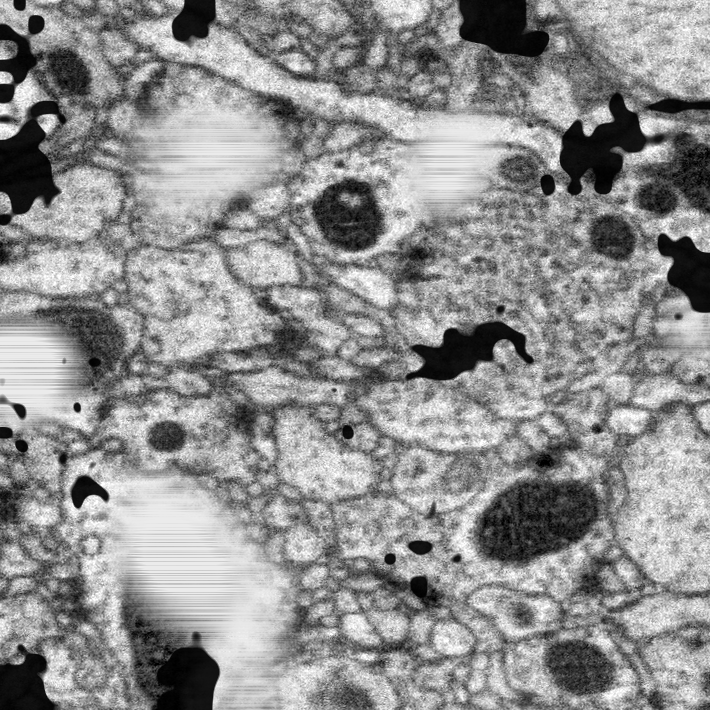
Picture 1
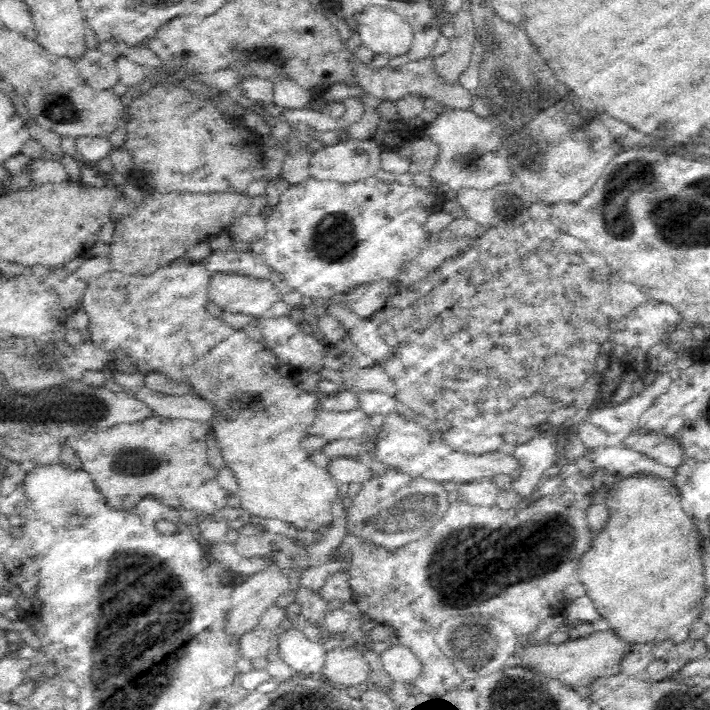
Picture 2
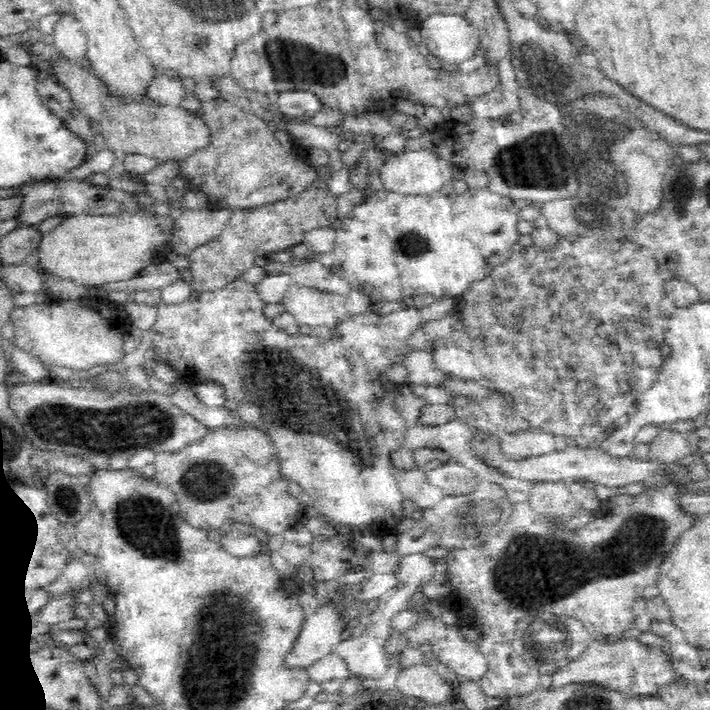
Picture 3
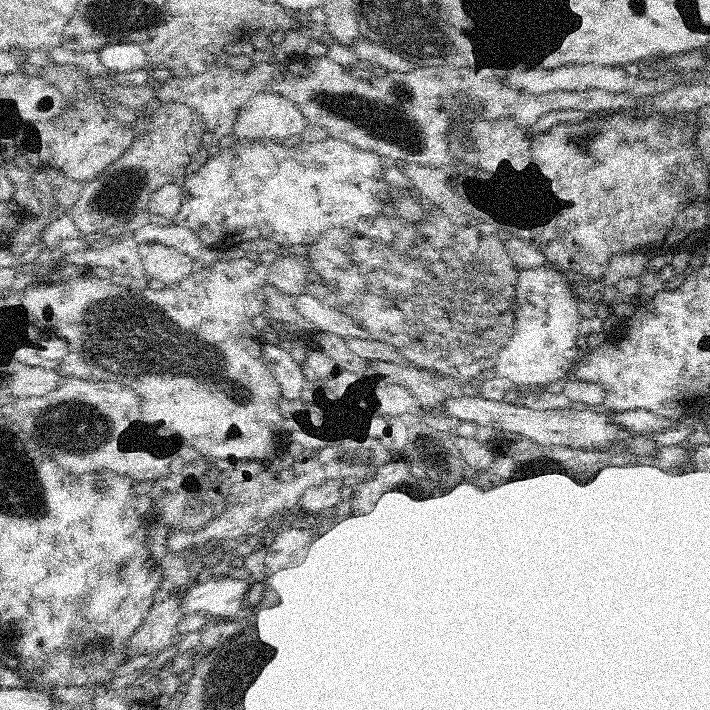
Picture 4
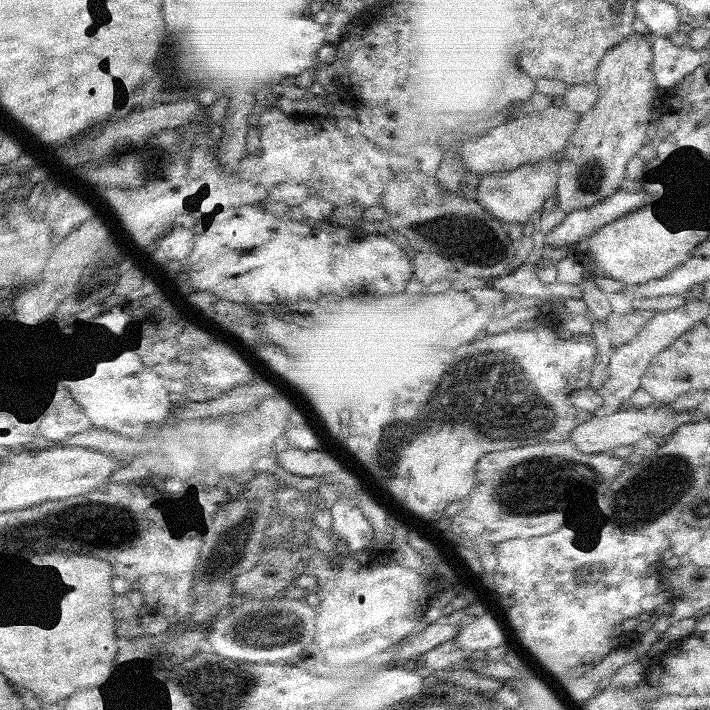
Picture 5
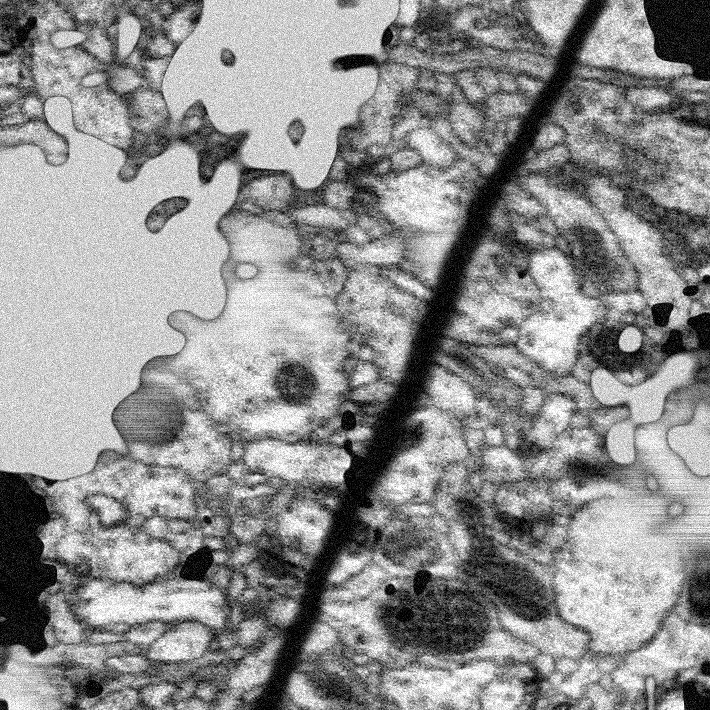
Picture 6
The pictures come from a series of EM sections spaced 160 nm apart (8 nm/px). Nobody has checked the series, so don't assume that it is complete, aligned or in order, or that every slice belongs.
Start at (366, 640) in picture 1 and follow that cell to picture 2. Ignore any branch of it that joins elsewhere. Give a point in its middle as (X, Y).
(307, 658)

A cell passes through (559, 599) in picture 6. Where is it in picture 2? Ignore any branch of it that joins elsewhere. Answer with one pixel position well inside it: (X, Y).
(645, 573)

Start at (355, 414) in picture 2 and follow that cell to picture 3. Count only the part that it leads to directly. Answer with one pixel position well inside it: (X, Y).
(452, 437)

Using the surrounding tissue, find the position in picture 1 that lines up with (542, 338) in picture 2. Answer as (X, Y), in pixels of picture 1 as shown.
(573, 306)

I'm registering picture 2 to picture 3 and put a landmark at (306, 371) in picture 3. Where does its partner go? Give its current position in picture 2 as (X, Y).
(237, 361)

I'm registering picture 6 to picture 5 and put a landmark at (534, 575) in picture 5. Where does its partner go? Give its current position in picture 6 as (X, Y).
(154, 509)

